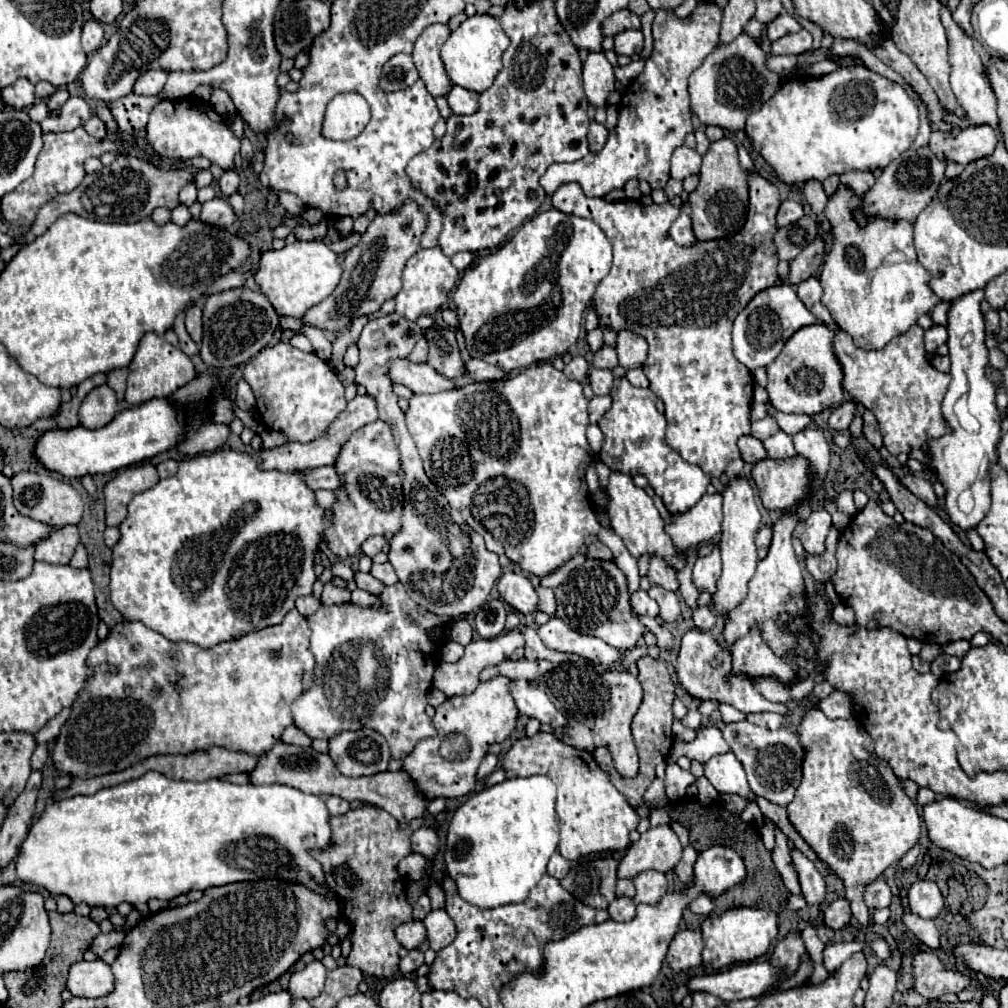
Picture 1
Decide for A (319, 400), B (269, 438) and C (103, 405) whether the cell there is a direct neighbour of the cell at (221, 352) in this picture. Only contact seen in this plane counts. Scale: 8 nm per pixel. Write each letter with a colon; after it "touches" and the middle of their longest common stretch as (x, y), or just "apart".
A: touches (262, 350)
B: apart
C: apart

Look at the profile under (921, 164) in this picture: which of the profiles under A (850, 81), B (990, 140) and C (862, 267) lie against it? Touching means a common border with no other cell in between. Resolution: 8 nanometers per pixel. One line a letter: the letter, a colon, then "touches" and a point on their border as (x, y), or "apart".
A: touches (897, 157)
B: touches (936, 154)
C: touches (883, 217)

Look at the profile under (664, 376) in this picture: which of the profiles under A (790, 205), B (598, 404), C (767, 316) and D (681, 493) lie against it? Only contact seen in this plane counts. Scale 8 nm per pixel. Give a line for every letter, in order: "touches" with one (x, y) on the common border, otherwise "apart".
A: touches (777, 211)
B: apart
C: touches (733, 321)
D: touches (678, 452)

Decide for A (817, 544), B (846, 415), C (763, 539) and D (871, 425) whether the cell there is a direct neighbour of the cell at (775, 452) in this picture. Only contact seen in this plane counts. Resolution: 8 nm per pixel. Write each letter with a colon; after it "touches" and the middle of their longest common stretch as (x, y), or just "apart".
A: apart
B: apart
C: apart
D: apart

